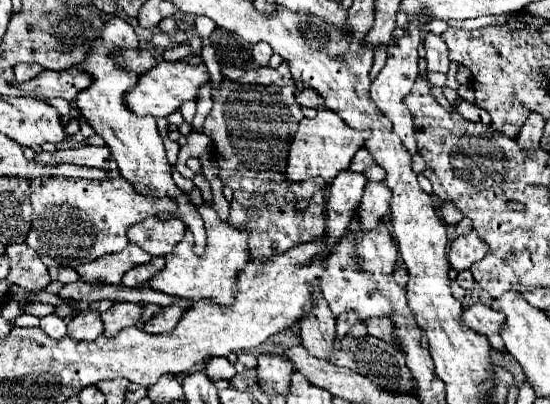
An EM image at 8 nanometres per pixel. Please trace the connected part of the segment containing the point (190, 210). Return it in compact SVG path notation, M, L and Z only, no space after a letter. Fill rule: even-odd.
M107 17L107 25L101 31L101 37L95 39L91 53L87 55L87 61L77 65L83 71L87 71L91 77L95 77L91 88L87 88L77 95L77 105L81 109L81 115L85 117L85 121L95 129L97 135L103 137L105 145L109 147L113 159L119 165L121 175L135 187L137 193L141 195L149 195L149 197L169 197L175 199L177 203L177 211L169 213L163 211L157 217L161 221L165 219L179 219L183 221L183 225L187 229L191 229L193 237L195 237L195 255L203 255L205 253L205 227L203 227L203 219L197 211L197 207L189 201L189 197L175 185L175 181L171 179L171 165L165 157L165 147L163 147L163 139L157 131L157 121L155 117L137 117L135 113L127 111L125 103L123 103L123 93L131 87L135 87L137 83L137 75L131 75L131 71L123 71L121 67L115 67L113 59L109 57L109 53L113 49L123 49L123 47L137 47L137 35L133 31L133 27L119 19L119 17Z

